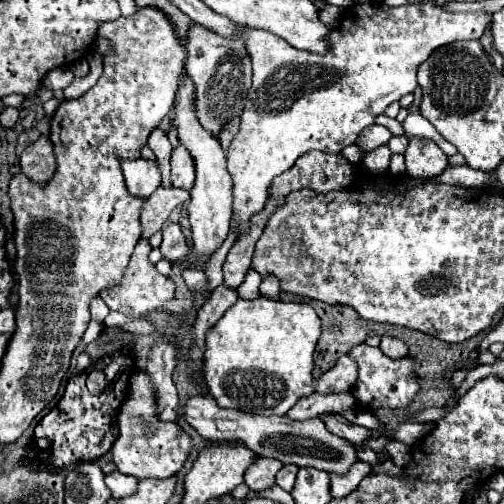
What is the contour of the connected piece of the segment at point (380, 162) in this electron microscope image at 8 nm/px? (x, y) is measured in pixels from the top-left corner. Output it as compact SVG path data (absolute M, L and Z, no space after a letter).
M381 145L379 149L369 151L363 161L365 161L365 167L367 167L369 171L379 171L379 169L387 171L387 167L389 167L389 157L391 157L389 147L387 147L387 145Z

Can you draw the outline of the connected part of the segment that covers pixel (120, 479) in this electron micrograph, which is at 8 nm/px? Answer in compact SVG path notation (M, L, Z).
M113 471L113 473L105 475L105 483L111 489L113 497L119 499L121 495L133 495L133 491L135 491L135 487L137 487L139 481L133 479L133 477L129 477L129 475L123 475L119 471Z

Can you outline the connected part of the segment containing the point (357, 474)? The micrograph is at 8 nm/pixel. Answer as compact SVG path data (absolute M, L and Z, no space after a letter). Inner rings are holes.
M357 461L353 463L353 467L345 473L345 475L337 475L337 473L329 473L331 475L331 495L335 499L341 499L341 497L347 497L351 491L357 489L357 485L361 483L363 477L367 477L371 473L371 465L365 463L365 461Z

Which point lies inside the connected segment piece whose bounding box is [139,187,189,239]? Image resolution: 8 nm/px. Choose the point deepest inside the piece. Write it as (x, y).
(154, 213)

